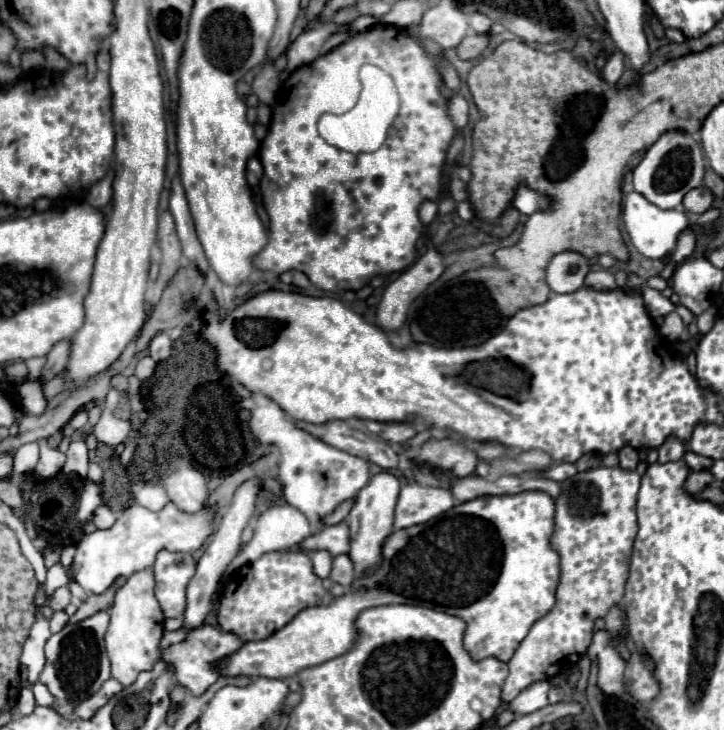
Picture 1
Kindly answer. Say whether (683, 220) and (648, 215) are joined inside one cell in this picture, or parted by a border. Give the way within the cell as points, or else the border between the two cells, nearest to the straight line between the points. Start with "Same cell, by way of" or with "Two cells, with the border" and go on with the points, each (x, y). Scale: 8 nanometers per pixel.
Same cell, by way of (647, 219)

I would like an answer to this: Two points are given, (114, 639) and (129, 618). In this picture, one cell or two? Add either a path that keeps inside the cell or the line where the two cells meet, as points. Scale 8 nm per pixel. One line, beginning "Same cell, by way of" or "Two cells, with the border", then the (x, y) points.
Same cell, by way of (123, 628)

